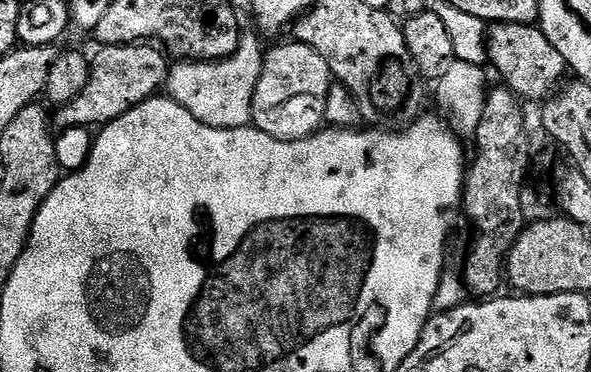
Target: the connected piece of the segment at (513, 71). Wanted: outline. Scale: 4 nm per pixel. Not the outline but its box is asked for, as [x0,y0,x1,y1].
[487,24,567,102]

